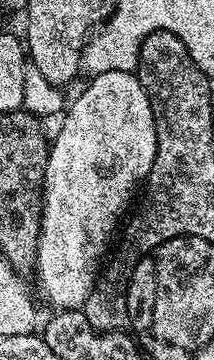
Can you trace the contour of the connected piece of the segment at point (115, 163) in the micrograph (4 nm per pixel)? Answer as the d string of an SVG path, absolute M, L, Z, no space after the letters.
M103 72L92 75L88 80L89 87L74 102L72 99L68 103L60 119L61 131L58 132L57 139L52 139L49 159L45 165L35 279L41 285L42 296L57 312L84 307L87 296L97 285L101 257L104 256L113 233L118 233L117 221L122 217L121 222L126 217L125 209L133 198L133 189L137 185L140 187L148 179L157 148L151 104L136 73Z

